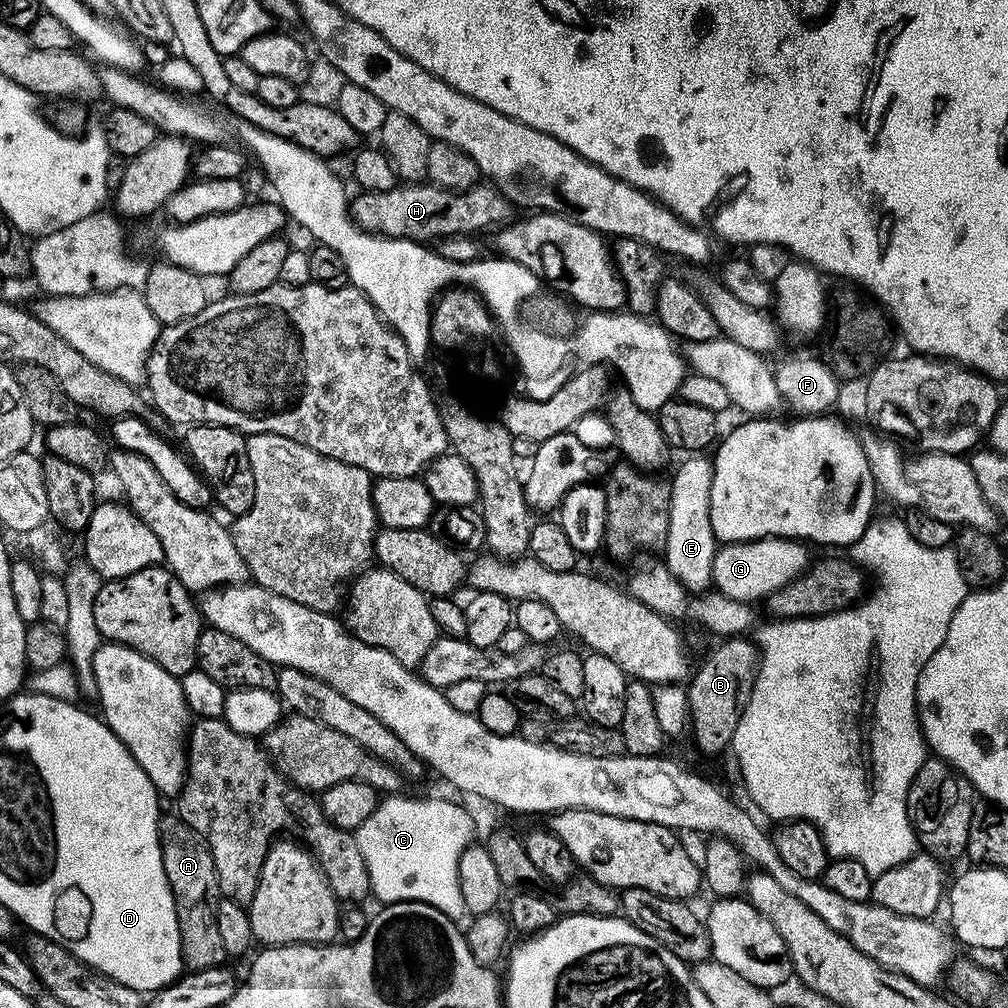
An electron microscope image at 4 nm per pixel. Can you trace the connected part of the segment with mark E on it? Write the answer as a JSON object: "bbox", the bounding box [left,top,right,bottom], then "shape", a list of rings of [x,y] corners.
{"bbox":[662,454,718,594],"shape":[[[692,454],[676,472],[676,477],[671,477],[672,501],[670,502],[670,534],[666,534],[666,546],[662,553],[663,563],[682,582],[682,586],[693,594],[699,594],[712,584],[712,567],[714,554],[718,541],[714,530],[710,526],[710,482],[712,481],[712,462],[707,455]]]}

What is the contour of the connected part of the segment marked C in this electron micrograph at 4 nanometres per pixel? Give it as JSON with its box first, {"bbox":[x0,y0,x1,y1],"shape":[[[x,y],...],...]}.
{"bbox":[354,794,477,921],"shape":[[[388,794],[377,803],[374,814],[362,822],[354,833],[358,850],[366,858],[366,870],[372,883],[371,895],[384,904],[403,900],[426,902],[451,920],[459,921],[465,915],[462,890],[458,890],[458,858],[477,839],[476,824],[460,804],[452,800],[411,800],[405,794]]]}

